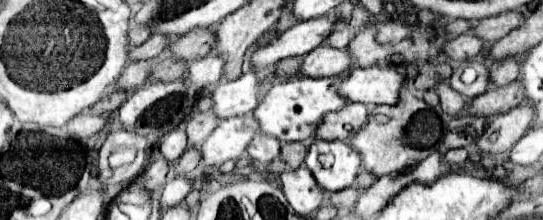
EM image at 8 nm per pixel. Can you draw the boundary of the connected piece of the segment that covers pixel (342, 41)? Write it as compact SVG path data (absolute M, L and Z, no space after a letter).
M348 25L346 29L342 29L342 31L334 31L334 35L330 35L328 39L326 39L326 43L330 45L330 47L336 47L336 49L346 49L348 47L348 43L354 39L354 27L352 25Z

